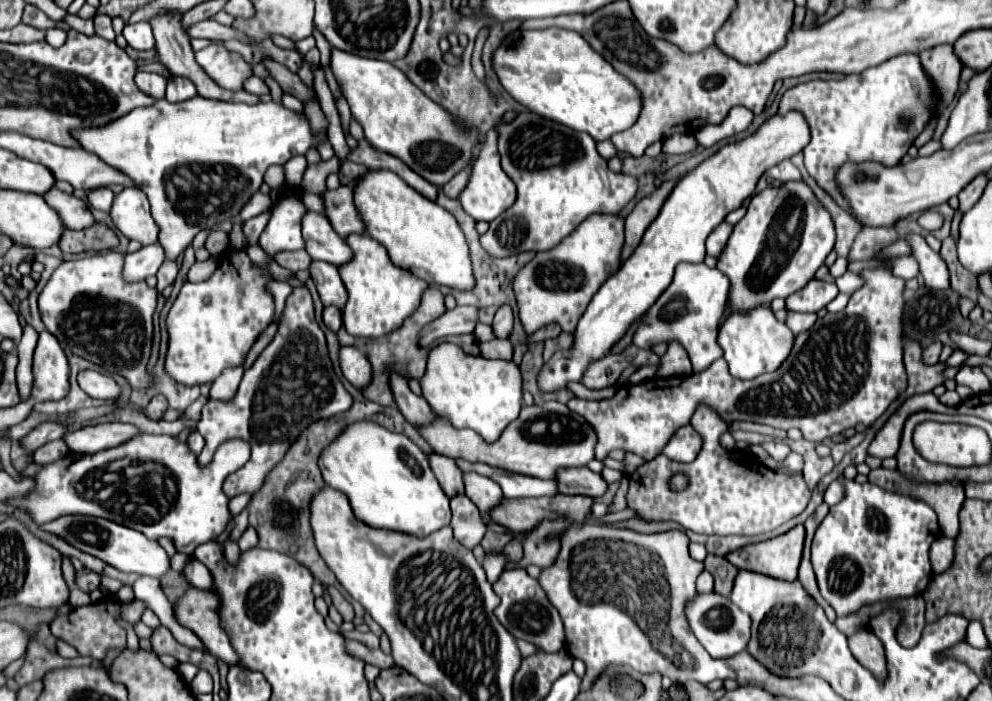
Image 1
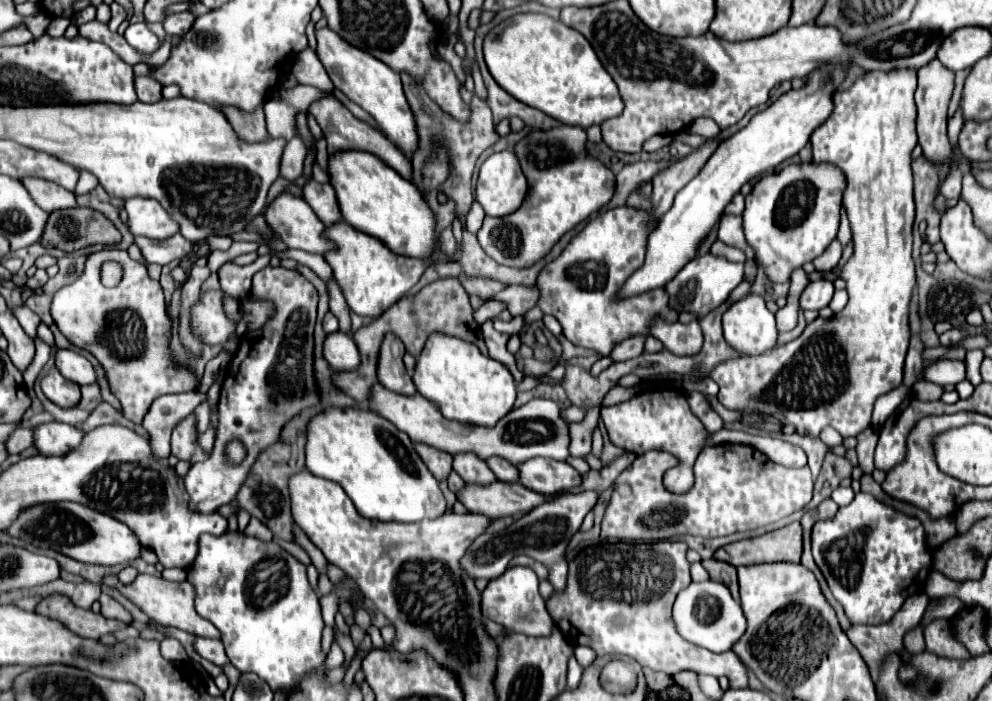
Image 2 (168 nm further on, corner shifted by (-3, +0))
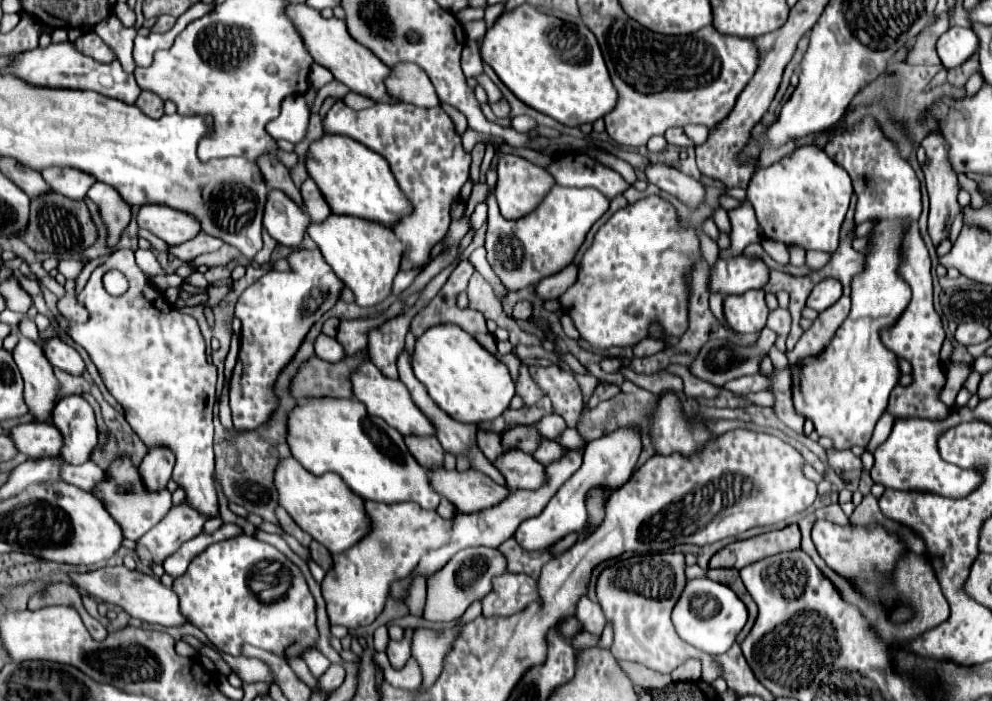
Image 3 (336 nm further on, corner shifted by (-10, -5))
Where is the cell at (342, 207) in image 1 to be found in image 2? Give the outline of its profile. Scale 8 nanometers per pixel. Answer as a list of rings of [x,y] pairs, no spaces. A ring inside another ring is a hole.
[[[308,180],[302,188],[302,198],[312,206],[316,216],[324,222],[324,226],[332,226],[342,220],[338,200],[334,196],[334,188],[330,184],[320,184],[316,180]]]

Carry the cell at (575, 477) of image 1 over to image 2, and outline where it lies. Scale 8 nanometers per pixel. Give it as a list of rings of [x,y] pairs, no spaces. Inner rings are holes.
[[[528,460],[520,464],[518,472],[522,486],[532,488],[534,492],[540,492],[544,496],[580,486],[580,474],[568,462]]]

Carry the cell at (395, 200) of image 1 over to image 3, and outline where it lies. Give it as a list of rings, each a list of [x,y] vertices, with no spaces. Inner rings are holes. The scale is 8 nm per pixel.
[[[323,135],[319,141],[315,141],[309,149],[307,171],[337,215],[359,217],[371,223],[379,223],[387,229],[393,229],[411,215],[411,199],[407,199],[407,195],[399,189],[389,163],[379,153],[367,149],[363,143],[357,143],[351,137]]]

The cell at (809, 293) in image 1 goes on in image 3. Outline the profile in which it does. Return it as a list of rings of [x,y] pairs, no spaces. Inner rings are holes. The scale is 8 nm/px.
[[[825,279],[813,287],[813,291],[807,299],[807,307],[815,309],[815,311],[825,311],[839,297],[841,297],[841,283],[837,279]]]

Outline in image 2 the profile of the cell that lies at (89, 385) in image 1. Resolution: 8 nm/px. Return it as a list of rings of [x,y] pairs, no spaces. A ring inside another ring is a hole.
[[[58,348],[56,354],[54,354],[54,358],[56,358],[56,368],[60,370],[60,374],[64,378],[68,378],[68,380],[72,380],[72,382],[76,382],[80,386],[96,382],[92,364],[84,356],[76,354],[74,350],[62,350],[62,348]]]

